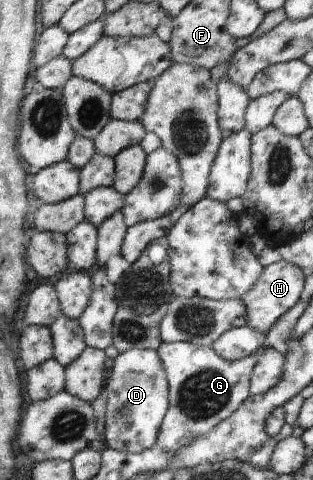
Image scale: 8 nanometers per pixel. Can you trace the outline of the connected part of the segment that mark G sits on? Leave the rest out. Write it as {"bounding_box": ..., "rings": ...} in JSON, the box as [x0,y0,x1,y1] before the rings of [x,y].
{"bounding_box":[156,342,257,453],"rings":[[[163,342],[157,353],[168,381],[168,409],[161,422],[156,445],[163,451],[177,453],[191,441],[205,437],[213,427],[231,417],[249,393],[249,377],[257,363],[257,352],[229,361],[209,346],[189,342]]]}

